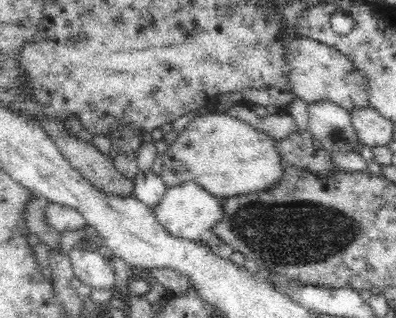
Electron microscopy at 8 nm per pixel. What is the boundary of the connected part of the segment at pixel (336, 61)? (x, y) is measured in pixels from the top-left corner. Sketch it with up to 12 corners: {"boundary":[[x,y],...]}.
{"boundary":[[293,38],[287,74],[297,98],[348,111],[369,106],[350,57]]}

